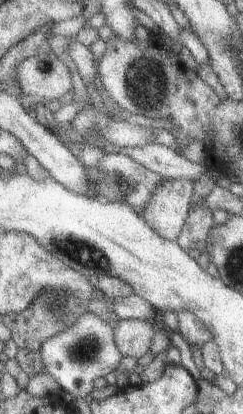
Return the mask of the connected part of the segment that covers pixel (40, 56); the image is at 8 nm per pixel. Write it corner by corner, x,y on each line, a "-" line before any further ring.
48,47
40,49
34,57
24,59
16,67
16,79
20,83
20,91
24,95
32,95
36,101
58,99
72,89
70,69
58,61

